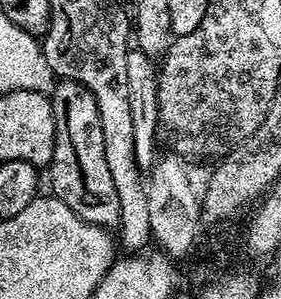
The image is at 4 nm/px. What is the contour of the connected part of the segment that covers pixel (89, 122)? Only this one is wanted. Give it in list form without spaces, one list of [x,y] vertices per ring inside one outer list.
[[[62,81],[49,92],[56,121],[56,141],[48,168],[53,198],[64,201],[72,213],[100,227],[113,228],[119,222],[120,200],[116,184],[104,158],[104,129],[100,129],[100,109],[96,97],[84,85]]]

